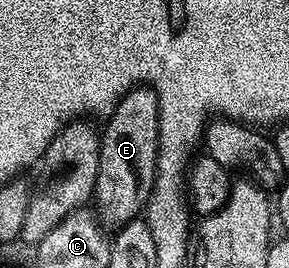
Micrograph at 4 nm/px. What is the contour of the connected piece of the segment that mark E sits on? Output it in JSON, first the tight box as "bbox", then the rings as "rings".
{"bbox":[93,86,158,229],"rings":[[[134,86],[112,108],[105,121],[105,131],[100,134],[99,171],[96,175],[93,205],[96,216],[102,226],[107,229],[117,229],[134,220],[145,207],[156,181],[158,155],[158,96],[149,86]]]}

